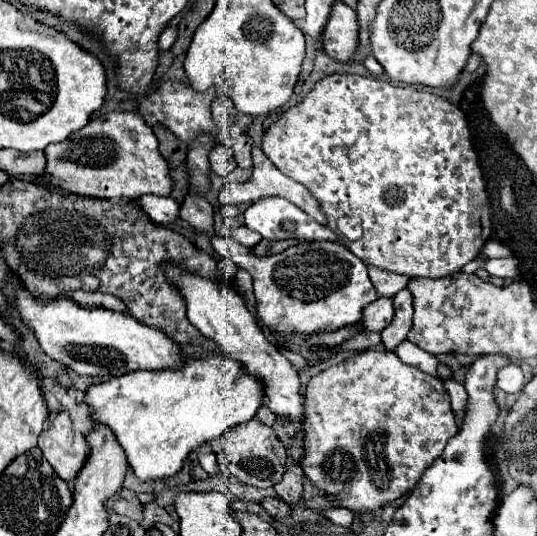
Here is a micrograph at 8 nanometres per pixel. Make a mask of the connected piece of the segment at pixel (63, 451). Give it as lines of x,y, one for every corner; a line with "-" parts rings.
61,411
49,419
47,429
39,435
39,449
53,471
67,483
75,481
89,455
85,435
73,429
67,411

